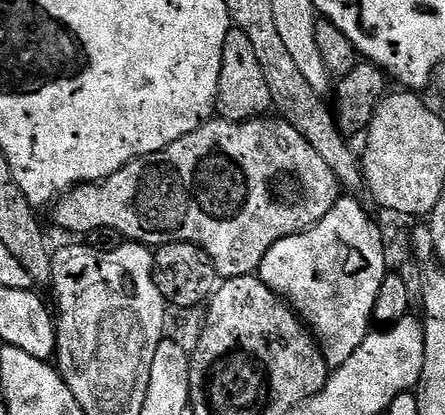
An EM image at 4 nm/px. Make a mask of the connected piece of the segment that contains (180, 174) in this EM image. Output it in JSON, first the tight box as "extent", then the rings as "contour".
{"extent":[51,119,342,278],"contour":[[[209,119],[198,126],[190,135],[182,135],[182,139],[170,143],[170,147],[126,163],[126,167],[114,171],[114,175],[110,175],[106,180],[91,181],[85,185],[76,185],[69,189],[55,202],[54,208],[51,210],[51,212],[53,211],[52,221],[58,228],[65,229],[66,232],[80,233],[80,235],[86,235],[90,231],[98,231],[98,227],[111,227],[114,232],[120,234],[125,242],[149,247],[169,245],[175,241],[189,241],[202,247],[206,251],[206,255],[210,255],[217,274],[221,278],[253,276],[259,270],[266,251],[270,251],[270,247],[274,247],[274,243],[278,243],[295,233],[306,231],[311,225],[317,225],[326,215],[326,211],[330,211],[330,207],[334,207],[334,203],[342,195],[342,186],[339,179],[334,175],[334,171],[330,171],[330,167],[326,167],[326,159],[322,159],[322,155],[318,155],[318,151],[314,151],[314,147],[306,138],[298,131],[294,131],[294,127],[289,121],[283,119],[268,120],[225,121],[223,119]]]}

